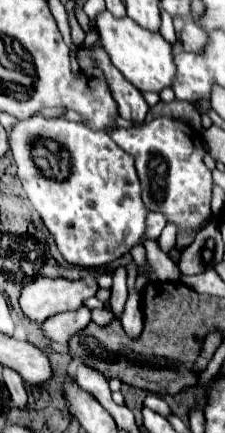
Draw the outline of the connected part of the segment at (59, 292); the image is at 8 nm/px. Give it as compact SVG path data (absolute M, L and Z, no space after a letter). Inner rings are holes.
M91 274L77 282L65 278L37 278L23 288L19 304L27 318L45 322L53 314L81 308L87 298L97 294L97 290L97 278Z

